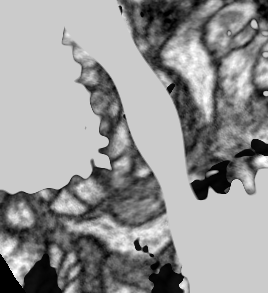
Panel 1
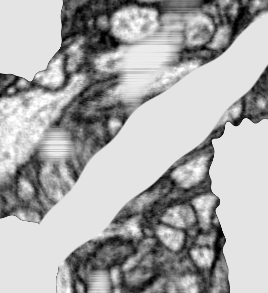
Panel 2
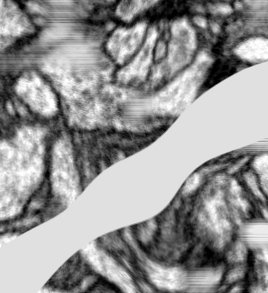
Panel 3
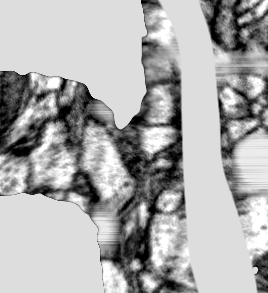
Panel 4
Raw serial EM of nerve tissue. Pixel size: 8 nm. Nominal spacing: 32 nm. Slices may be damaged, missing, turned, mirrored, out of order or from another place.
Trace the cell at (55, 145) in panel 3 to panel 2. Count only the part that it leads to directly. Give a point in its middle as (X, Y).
(56, 181)

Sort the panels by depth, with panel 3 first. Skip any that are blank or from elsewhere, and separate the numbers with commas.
3, 1, 4, 2

